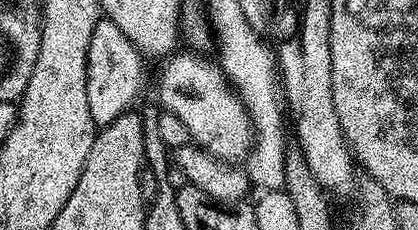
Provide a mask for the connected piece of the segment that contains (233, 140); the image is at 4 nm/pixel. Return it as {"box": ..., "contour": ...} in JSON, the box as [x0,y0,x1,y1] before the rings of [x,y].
{"box":[167,53,254,164],"contour":[[[176,53],[167,60],[168,107],[167,114],[176,118],[188,131],[188,138],[206,153],[227,163],[239,164],[247,160],[254,142],[252,119],[244,102],[236,94],[224,72],[200,53],[180,55]]]}

